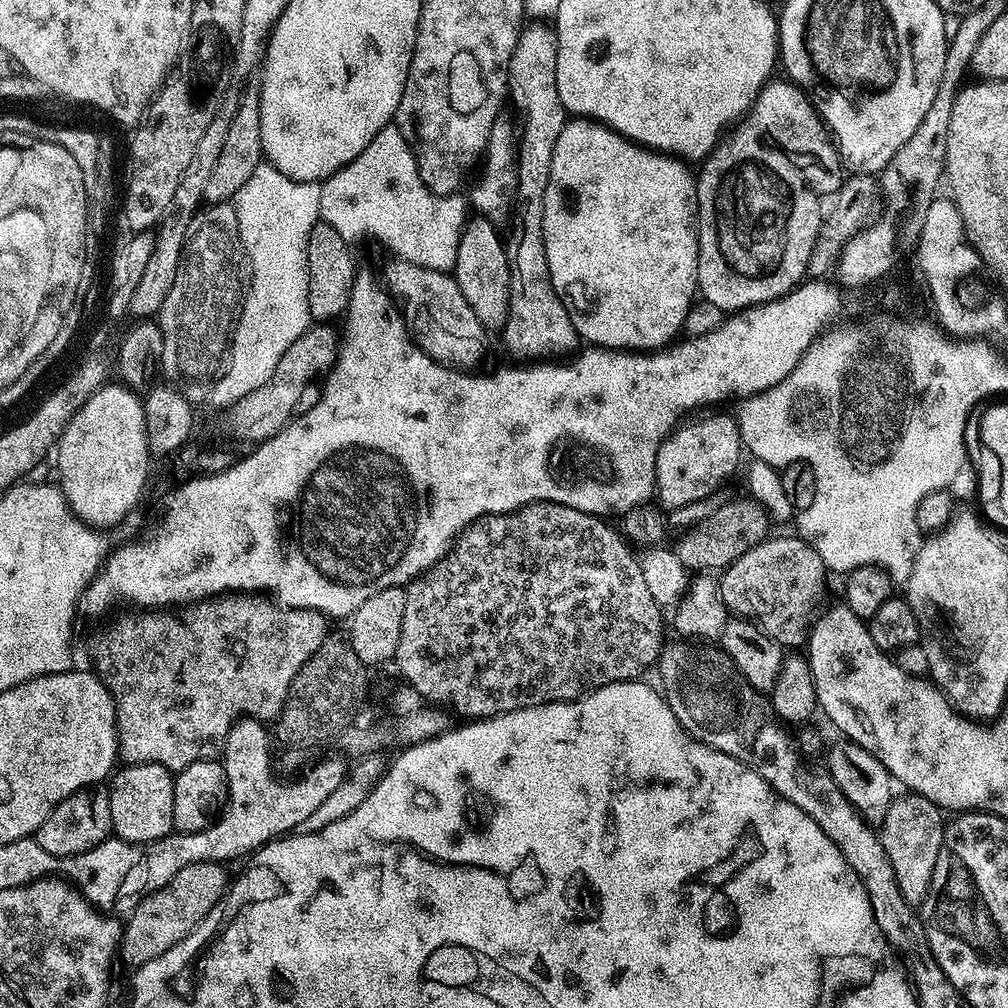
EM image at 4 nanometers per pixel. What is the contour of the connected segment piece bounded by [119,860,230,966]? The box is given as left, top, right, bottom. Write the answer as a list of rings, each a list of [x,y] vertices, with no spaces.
[[[215,860],[182,866],[182,870],[178,870],[178,874],[170,878],[170,882],[166,882],[166,886],[142,897],[136,909],[127,913],[126,923],[122,928],[119,947],[122,960],[124,956],[126,963],[139,966],[181,944],[206,917],[219,909],[230,887],[230,875],[224,868],[227,867]]]

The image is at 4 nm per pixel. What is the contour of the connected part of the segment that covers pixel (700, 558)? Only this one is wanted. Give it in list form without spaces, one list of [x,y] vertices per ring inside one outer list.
[[[753,498],[746,500],[732,500],[721,503],[720,509],[715,511],[710,518],[706,518],[700,524],[696,524],[683,533],[684,536],[677,544],[674,551],[687,570],[693,570],[700,574],[707,573],[708,568],[723,570],[729,564],[734,563],[746,550],[761,544],[769,535],[770,521],[767,511]]]

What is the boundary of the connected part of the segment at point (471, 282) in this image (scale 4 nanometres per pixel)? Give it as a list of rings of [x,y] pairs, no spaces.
[[[476,214],[465,223],[462,238],[458,242],[458,258],[454,275],[462,290],[462,298],[470,302],[470,310],[478,314],[478,322],[486,330],[503,329],[510,310],[510,286],[512,271],[508,265],[508,250],[495,223]]]

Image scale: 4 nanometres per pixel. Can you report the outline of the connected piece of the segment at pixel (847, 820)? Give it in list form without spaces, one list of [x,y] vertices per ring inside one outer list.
[[[779,719],[770,722],[770,726],[764,728],[762,732],[762,736],[766,736],[768,732],[768,738],[758,736],[756,746],[752,748],[754,754],[750,756],[748,767],[753,768],[779,796],[794,802],[798,810],[810,814],[810,818],[814,818],[814,822],[822,826],[830,842],[838,846],[842,858],[846,858],[848,867],[862,882],[870,898],[874,918],[888,943],[902,957],[910,973],[913,989],[925,988],[931,993],[938,991],[942,987],[941,981],[935,980],[932,975],[935,977],[941,975],[941,968],[931,953],[925,921],[919,920],[916,917],[917,909],[908,904],[906,898],[902,898],[902,890],[898,890],[898,882],[894,878],[894,866],[890,866],[890,858],[886,858],[886,850],[882,846],[877,829],[869,825],[852,807],[846,794],[842,794],[838,782],[834,782],[834,778],[828,773],[827,767],[804,769],[800,765],[802,757],[794,747],[793,741],[792,744],[788,741],[788,736],[784,733],[785,725]]]

